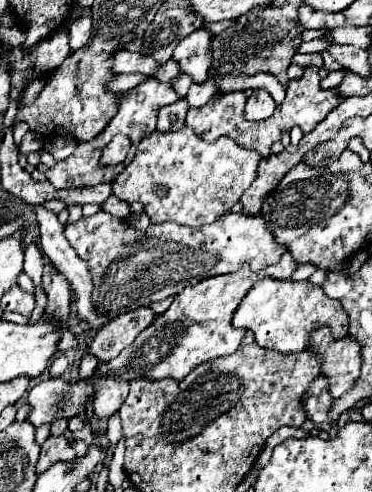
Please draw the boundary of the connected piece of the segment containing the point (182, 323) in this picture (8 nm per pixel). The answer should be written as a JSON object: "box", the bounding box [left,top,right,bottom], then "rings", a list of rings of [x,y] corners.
{"box":[94,254,296,382],"rings":[[[284,254],[280,264],[268,266],[260,274],[252,274],[248,266],[242,266],[236,274],[222,274],[212,276],[184,292],[180,292],[172,306],[160,314],[146,330],[142,330],[132,346],[122,350],[114,360],[100,364],[94,374],[106,376],[106,374],[120,374],[126,382],[146,378],[146,380],[162,380],[162,378],[174,378],[182,380],[188,376],[198,364],[234,354],[244,338],[244,330],[236,330],[230,320],[240,304],[240,298],[264,276],[288,280],[292,276],[292,270],[296,268],[296,262],[292,262],[292,254]]]}

